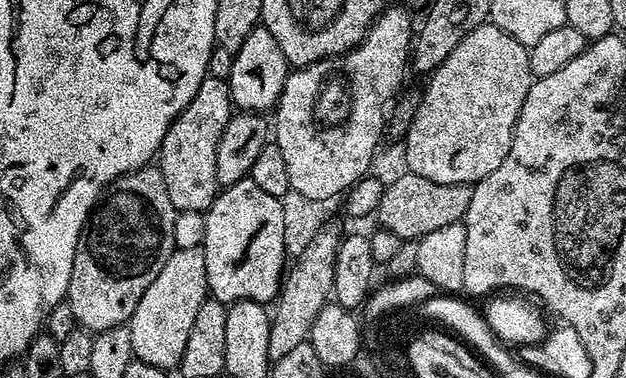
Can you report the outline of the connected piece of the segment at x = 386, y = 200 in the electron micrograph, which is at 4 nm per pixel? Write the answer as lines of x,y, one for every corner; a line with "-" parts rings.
411,173
403,174
385,186
382,201
378,201
374,219
380,222
377,224
383,230
394,233
401,241
418,241
426,233
442,229
442,225
463,220
472,196
472,187
469,184
442,185
426,177
418,177

